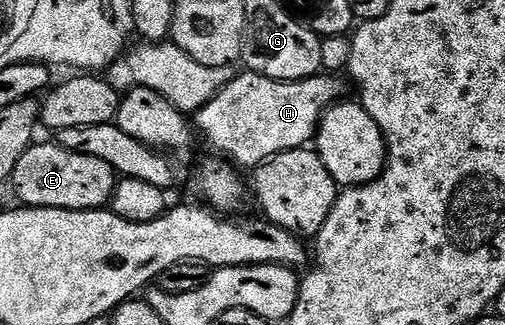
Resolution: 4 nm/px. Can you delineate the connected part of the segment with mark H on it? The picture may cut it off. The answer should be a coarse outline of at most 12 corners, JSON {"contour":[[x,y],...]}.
{"contour":[[243,71],[194,114],[236,166],[304,148],[335,75]]}

